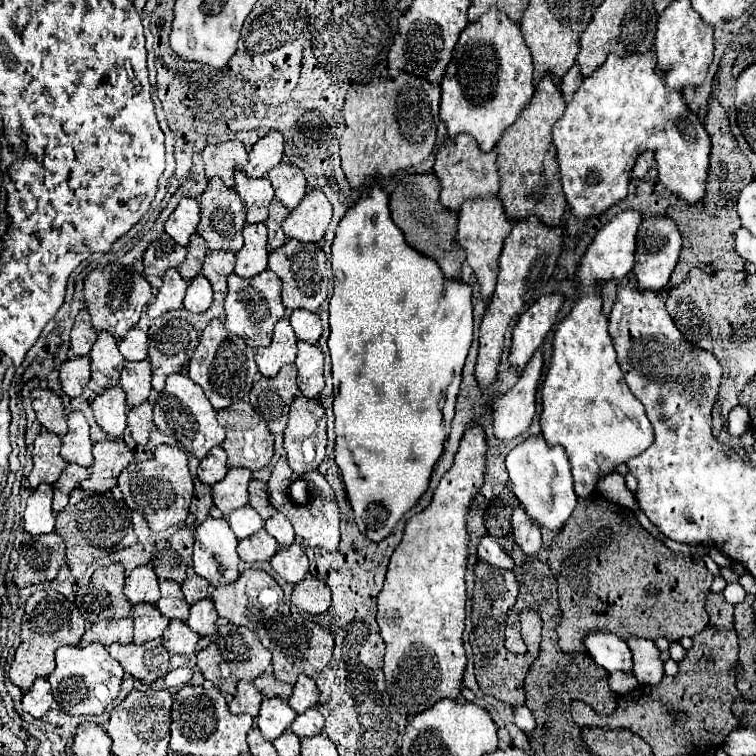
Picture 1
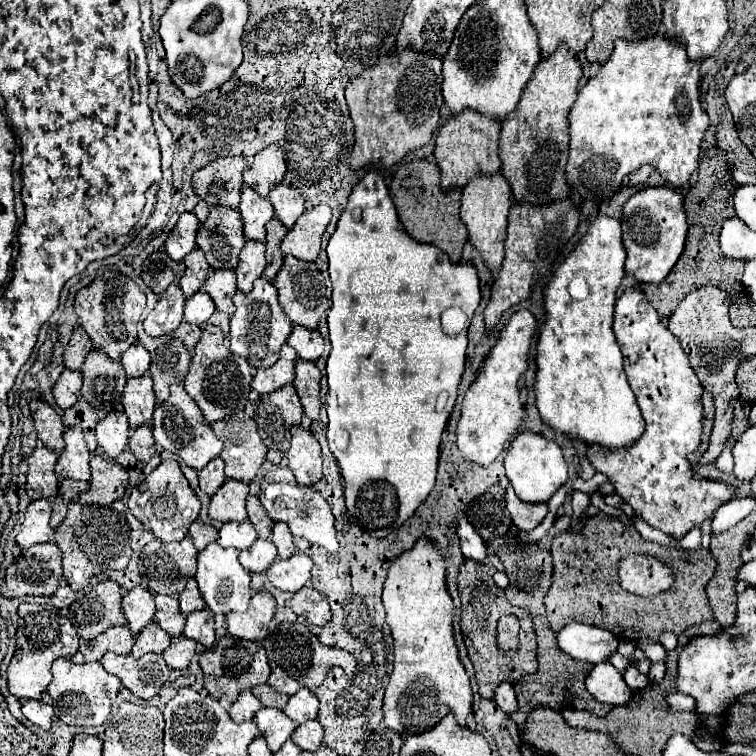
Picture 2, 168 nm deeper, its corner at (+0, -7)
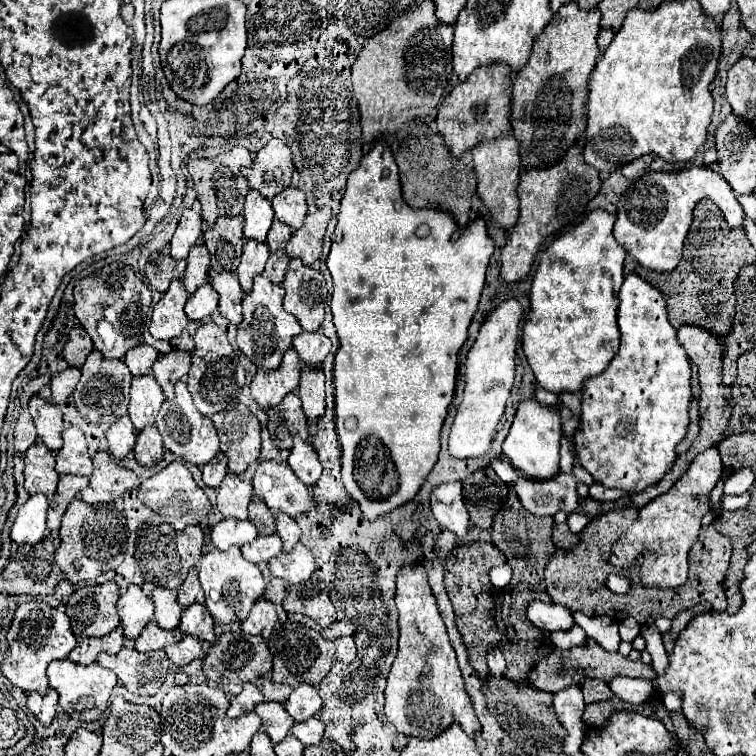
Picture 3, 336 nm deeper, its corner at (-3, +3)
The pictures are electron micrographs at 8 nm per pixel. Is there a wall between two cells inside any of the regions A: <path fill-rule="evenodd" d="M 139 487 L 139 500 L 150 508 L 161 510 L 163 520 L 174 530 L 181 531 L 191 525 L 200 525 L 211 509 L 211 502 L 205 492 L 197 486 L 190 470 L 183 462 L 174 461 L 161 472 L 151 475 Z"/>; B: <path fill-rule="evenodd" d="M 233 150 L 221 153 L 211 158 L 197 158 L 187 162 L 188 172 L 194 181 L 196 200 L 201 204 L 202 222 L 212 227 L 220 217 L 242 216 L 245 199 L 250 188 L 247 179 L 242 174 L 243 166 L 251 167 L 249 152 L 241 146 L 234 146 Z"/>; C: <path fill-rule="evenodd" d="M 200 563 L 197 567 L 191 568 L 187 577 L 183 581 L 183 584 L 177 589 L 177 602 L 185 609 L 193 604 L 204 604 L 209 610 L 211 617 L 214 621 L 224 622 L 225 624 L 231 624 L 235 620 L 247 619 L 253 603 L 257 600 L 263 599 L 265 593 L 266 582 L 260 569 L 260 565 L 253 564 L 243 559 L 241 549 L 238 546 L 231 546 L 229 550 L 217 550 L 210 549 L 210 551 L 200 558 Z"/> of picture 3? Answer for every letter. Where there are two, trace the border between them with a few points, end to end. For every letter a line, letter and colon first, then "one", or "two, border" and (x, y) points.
A: one
B: one
C: two, border (197, 567), (197, 577), (203, 593), (204, 603)

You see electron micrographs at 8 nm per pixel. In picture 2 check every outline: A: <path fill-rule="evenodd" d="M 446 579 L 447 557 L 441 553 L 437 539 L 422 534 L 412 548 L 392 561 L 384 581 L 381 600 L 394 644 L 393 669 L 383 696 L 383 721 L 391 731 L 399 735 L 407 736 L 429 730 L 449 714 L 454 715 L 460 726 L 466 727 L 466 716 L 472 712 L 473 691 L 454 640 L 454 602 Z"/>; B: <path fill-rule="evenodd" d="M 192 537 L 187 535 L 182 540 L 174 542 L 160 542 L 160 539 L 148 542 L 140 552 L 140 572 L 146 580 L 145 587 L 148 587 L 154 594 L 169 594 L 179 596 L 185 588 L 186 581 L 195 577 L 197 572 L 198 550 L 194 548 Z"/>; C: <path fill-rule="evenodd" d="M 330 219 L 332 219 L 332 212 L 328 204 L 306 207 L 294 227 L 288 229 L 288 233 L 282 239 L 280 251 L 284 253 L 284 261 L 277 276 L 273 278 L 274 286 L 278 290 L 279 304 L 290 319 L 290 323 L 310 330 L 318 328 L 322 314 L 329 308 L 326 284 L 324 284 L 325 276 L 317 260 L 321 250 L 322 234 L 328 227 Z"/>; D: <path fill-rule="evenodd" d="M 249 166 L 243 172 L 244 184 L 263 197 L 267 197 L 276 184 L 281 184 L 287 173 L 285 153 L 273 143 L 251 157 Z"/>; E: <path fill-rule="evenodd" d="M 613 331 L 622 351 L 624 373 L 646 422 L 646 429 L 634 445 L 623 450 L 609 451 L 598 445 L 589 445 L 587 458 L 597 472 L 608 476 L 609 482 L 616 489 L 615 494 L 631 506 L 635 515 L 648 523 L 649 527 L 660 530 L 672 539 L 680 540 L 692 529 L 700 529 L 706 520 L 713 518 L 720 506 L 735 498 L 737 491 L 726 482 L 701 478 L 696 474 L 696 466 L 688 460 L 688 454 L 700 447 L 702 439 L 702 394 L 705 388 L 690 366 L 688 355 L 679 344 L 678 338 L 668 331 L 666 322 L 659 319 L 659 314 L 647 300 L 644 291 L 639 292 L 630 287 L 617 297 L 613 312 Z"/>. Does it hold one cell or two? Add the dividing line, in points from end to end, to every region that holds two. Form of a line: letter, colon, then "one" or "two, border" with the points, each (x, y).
A: one
B: one
C: two, border (284, 255), (289, 253), (299, 259), (314, 260), (316, 262)
D: one
E: one

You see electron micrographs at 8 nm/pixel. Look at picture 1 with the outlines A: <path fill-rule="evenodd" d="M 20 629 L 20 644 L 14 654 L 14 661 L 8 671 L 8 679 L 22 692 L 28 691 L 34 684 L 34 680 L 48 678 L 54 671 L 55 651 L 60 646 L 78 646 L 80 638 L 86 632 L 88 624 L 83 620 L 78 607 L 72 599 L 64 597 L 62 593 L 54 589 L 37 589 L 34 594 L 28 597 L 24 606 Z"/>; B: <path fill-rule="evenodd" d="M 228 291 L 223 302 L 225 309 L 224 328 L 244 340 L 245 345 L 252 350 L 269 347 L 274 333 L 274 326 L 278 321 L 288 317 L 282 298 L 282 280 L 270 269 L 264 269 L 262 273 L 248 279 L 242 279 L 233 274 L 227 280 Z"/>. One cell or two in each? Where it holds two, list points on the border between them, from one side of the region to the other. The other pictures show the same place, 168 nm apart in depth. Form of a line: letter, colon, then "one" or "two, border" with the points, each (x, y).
A: one
B: one

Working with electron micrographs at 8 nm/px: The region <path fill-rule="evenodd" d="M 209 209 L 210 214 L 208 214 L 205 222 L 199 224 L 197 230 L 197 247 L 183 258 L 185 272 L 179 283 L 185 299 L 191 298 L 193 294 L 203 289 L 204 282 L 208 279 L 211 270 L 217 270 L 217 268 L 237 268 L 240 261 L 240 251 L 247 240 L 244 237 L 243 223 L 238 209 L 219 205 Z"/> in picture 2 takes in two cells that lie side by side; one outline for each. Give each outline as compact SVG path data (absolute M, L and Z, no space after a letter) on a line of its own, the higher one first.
M210 207L205 222L199 224L196 244L212 270L235 269L240 261L244 237L240 211L235 208Z
M195 247L193 252L189 252L189 254L183 258L183 261L185 272L182 278L180 278L179 283L180 289L182 289L185 299L187 299L203 289L204 282L208 279L212 269L210 265L208 265L202 250L198 247Z

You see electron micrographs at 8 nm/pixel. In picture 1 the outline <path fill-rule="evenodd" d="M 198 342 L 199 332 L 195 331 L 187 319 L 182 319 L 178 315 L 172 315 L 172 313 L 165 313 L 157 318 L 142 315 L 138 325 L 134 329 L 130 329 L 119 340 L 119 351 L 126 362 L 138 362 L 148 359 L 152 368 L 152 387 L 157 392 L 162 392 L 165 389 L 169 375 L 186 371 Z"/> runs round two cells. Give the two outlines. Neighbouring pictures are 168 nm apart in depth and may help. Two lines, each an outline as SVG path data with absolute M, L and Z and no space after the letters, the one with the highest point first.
M165 313L157 318L142 315L136 327L148 335L147 359L152 368L152 387L157 392L162 392L169 375L186 371L192 354L198 346L199 332L195 331L187 319L182 319L182 317L172 315L172 313Z
M134 327L119 340L119 351L126 362L144 361L148 357L148 335Z

